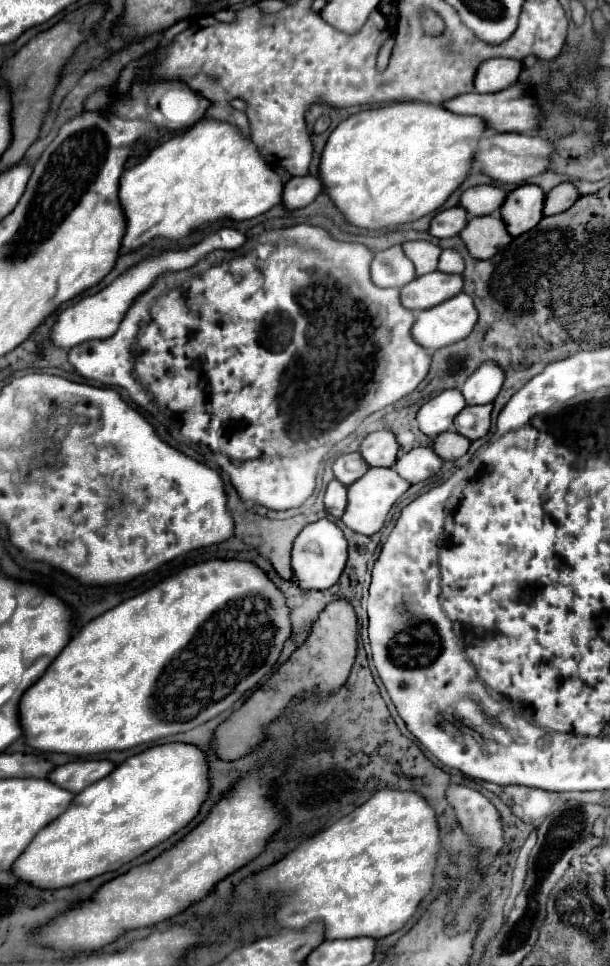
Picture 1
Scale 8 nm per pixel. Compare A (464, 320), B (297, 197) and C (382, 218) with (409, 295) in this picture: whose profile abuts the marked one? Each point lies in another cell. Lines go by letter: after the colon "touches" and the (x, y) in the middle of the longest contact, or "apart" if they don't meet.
A: touches (439, 303)
B: apart
C: apart

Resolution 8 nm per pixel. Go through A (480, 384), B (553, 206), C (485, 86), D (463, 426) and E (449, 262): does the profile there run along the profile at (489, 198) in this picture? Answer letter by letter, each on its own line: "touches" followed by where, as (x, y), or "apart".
A: apart
B: apart
C: apart
D: apart
E: apart

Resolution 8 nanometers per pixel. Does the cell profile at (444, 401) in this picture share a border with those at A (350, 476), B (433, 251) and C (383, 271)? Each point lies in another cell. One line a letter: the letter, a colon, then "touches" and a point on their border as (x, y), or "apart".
A: apart
B: apart
C: apart

